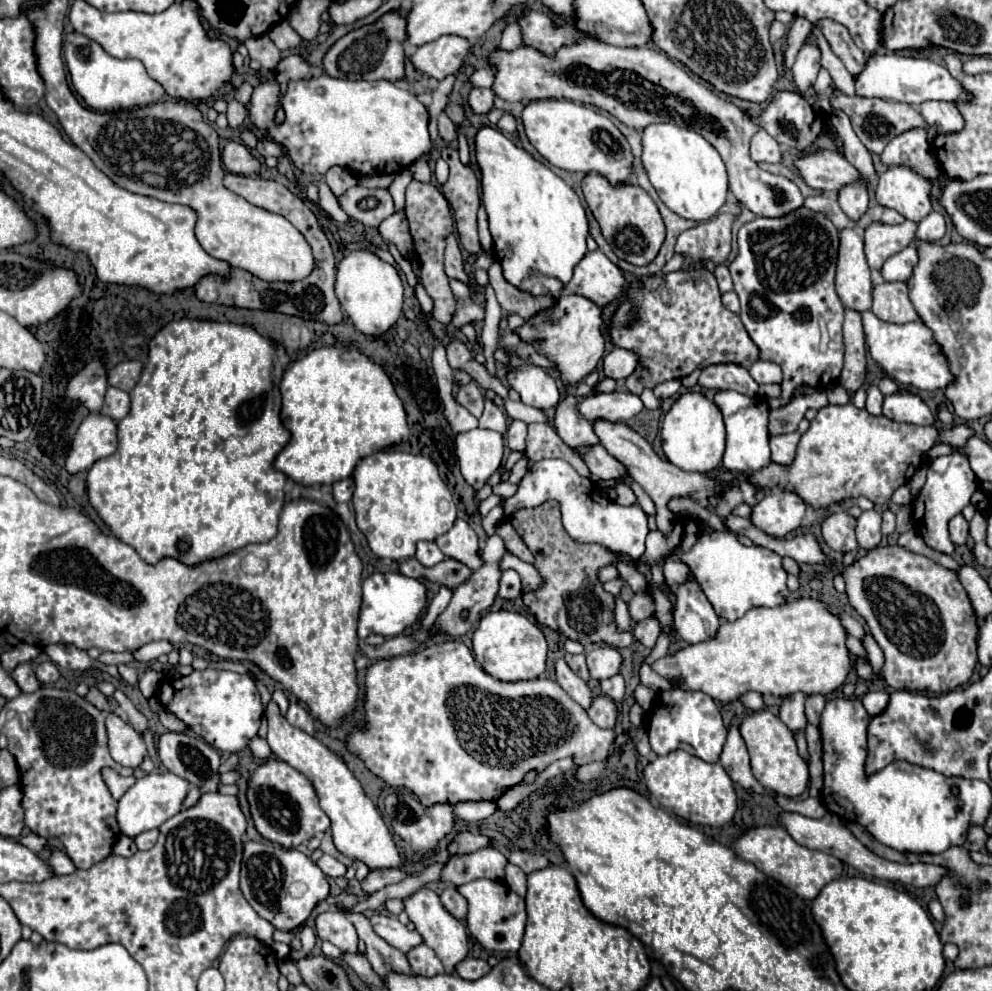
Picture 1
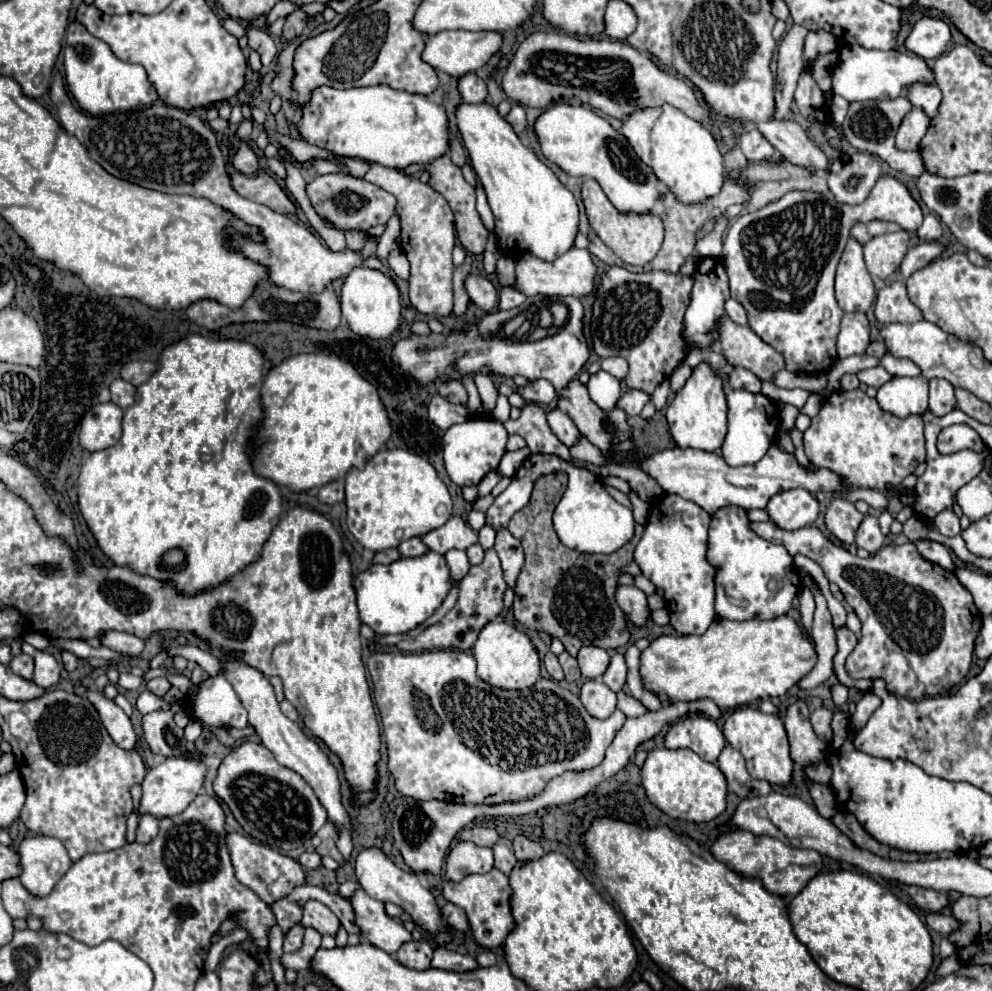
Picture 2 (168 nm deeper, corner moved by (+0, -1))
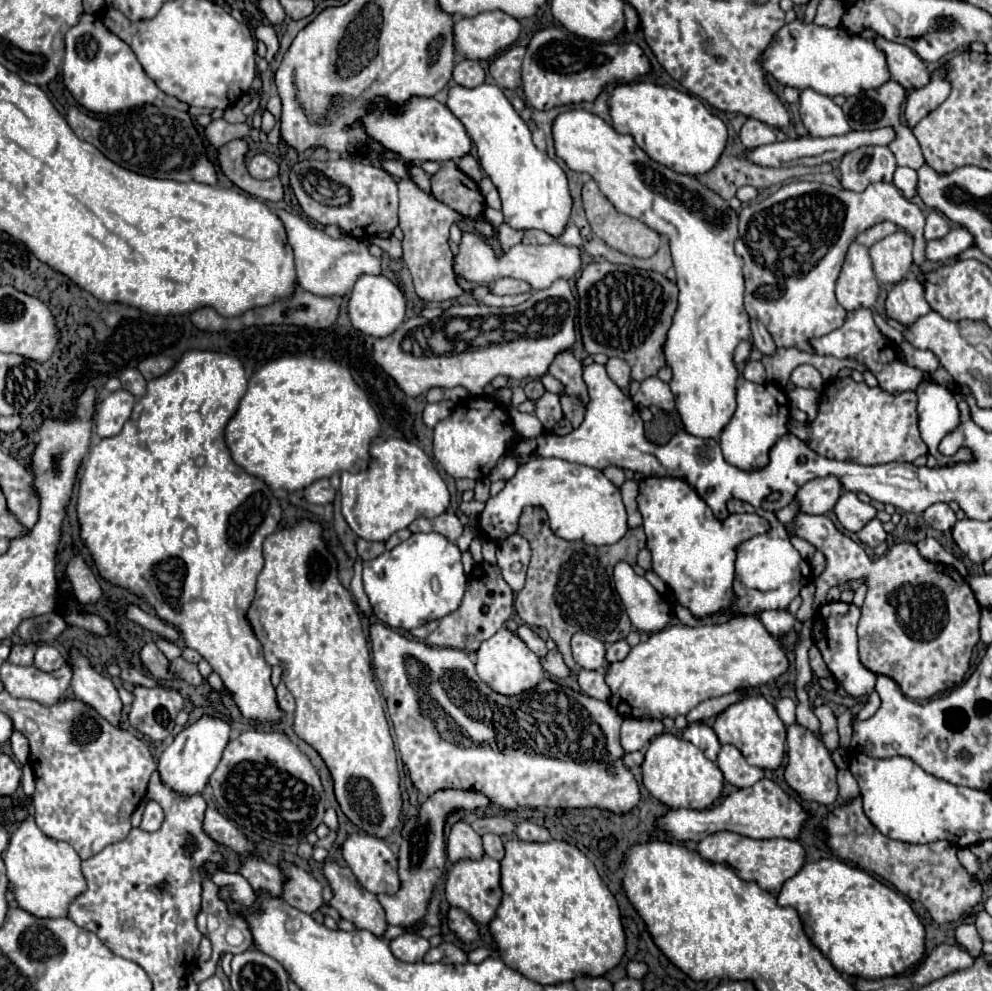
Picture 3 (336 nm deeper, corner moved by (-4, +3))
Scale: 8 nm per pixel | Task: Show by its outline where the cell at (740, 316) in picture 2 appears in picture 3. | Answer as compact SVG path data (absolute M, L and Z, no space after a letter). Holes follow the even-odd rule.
M750 318L750 330L752 330L752 344L762 352L762 354L772 354L776 350L776 344L772 342L772 336L764 328L762 322L756 318Z

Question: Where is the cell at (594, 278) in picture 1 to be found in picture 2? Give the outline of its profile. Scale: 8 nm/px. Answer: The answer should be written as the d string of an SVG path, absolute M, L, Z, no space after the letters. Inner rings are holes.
M572 248L552 262L544 262L544 260L536 258L534 254L520 254L516 258L514 268L516 268L514 286L526 296L534 296L534 294L542 294L542 296L586 296L586 294L594 292L594 288L596 288L596 266L594 266L588 250Z

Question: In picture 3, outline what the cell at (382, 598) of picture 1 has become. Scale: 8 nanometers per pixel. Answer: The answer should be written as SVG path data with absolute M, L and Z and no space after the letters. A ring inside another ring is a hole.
M412 534L396 548L364 562L364 590L374 616L390 628L412 630L454 612L466 588L460 556L460 550L440 534Z

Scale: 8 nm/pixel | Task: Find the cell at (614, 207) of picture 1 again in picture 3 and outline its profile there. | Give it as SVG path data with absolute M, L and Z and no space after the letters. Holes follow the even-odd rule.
M588 180L582 188L582 200L584 200L584 210L586 210L586 218L594 230L594 234L598 238L602 238L610 248L626 254L626 256L634 256L634 258L650 258L658 246L660 246L660 234L652 228L648 228L644 222L632 218L632 216L626 216L626 214L620 214L612 204L610 200L600 192L598 184L594 180Z

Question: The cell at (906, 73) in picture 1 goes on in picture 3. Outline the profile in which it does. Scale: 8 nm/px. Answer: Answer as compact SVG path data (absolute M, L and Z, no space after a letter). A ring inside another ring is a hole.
M794 20L778 30L772 44L762 54L762 66L780 84L798 90L812 88L824 96L854 96L862 90L880 88L892 80L886 54L872 40L848 34L844 28L822 28Z

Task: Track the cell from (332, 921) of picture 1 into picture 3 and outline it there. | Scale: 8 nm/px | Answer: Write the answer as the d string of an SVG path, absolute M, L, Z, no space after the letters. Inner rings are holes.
M284 864L284 874L288 876L288 882L284 884L282 898L290 906L298 908L300 912L306 912L306 914L316 912L322 906L320 882L312 874L308 874L292 864Z

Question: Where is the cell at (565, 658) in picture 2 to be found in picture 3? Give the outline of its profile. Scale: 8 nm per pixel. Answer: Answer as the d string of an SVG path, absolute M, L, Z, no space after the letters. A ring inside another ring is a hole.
M550 650L548 656L542 658L542 666L552 678L568 678L572 674L558 650Z

